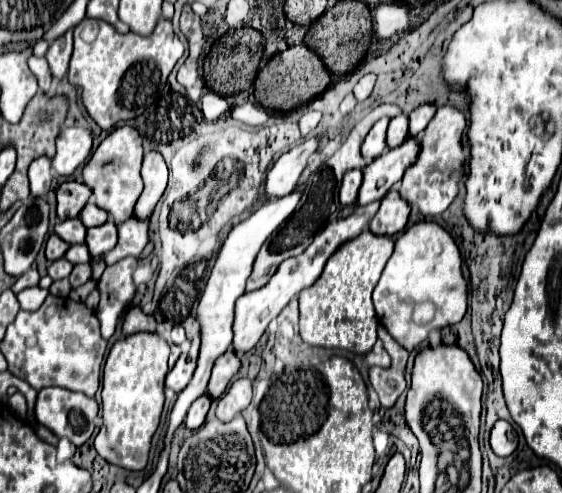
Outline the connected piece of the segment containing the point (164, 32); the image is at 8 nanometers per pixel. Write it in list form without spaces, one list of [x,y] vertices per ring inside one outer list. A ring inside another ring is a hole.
[[[84,18],[84,22],[74,28],[74,54],[70,60],[68,80],[74,86],[82,88],[82,102],[88,114],[98,122],[98,126],[102,130],[112,130],[118,122],[126,122],[142,114],[144,108],[138,98],[142,94],[142,88],[164,84],[182,54],[184,46],[174,34],[172,22],[166,18],[158,20],[150,36],[140,36],[134,32],[120,34],[104,20]],[[84,26],[96,26],[96,36],[90,42],[82,38]]]

